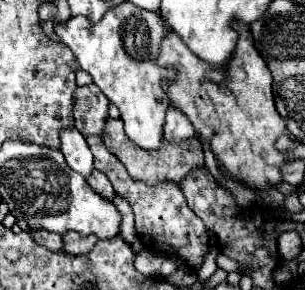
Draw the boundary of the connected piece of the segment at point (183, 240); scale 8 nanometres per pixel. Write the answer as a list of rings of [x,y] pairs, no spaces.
[[[87,136],[87,144],[93,152],[95,168],[105,172],[107,178],[111,180],[115,192],[121,194],[131,204],[131,208],[135,212],[135,228],[137,228],[141,242],[145,244],[145,238],[151,238],[157,244],[163,244],[163,252],[177,254],[183,260],[187,260],[187,264],[193,270],[199,270],[203,256],[207,252],[207,228],[205,228],[203,220],[187,206],[181,188],[177,184],[147,186],[141,180],[133,180],[129,176],[129,172],[125,170],[125,166],[119,162],[119,158],[105,148],[101,136]]]

